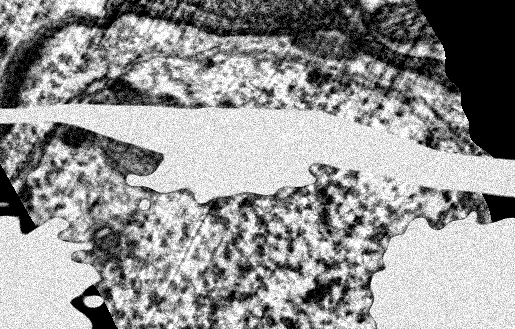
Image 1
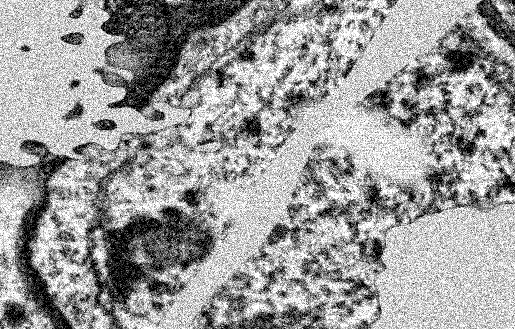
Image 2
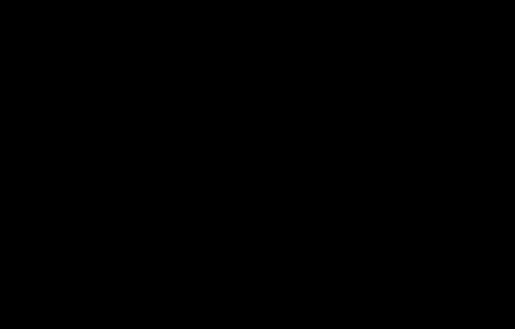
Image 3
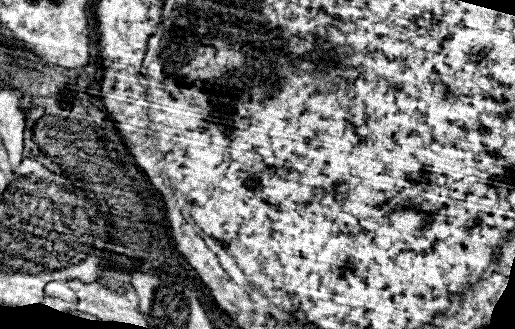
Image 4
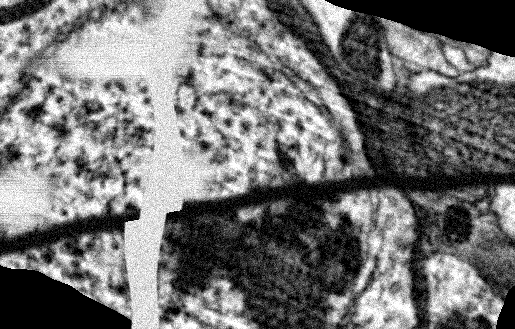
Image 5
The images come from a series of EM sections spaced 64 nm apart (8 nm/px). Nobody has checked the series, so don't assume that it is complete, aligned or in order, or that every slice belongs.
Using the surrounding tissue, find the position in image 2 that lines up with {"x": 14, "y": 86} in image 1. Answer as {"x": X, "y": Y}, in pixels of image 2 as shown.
{"x": 48, "y": 318}

